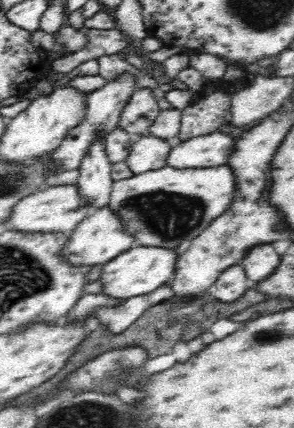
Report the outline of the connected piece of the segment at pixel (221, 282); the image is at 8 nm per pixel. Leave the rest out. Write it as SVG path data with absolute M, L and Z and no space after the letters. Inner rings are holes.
M238 264L221 272L212 286L211 294L222 302L232 302L244 296L252 284L243 265Z

